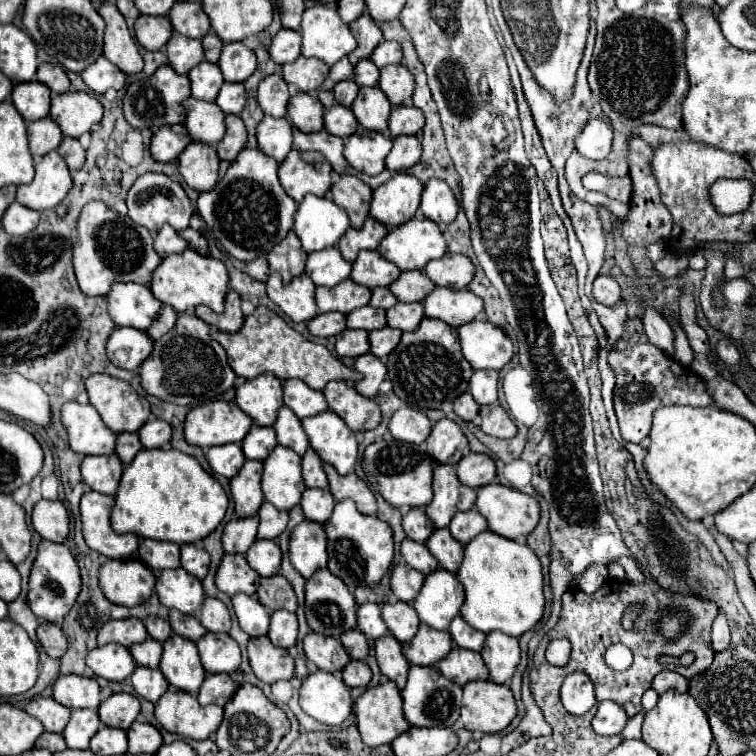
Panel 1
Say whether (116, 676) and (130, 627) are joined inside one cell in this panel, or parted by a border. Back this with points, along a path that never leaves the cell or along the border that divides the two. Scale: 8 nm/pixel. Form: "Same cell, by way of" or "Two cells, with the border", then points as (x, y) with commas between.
Two cells, with the border (98, 646), (104, 646), (110, 644), (111, 642), (116, 642), (120, 645), (128, 647)

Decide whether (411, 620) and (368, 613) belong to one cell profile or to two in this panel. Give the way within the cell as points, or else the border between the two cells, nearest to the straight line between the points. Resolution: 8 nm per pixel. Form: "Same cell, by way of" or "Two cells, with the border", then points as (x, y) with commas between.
Two cells, with the border (381, 605), (381, 614), (383, 620), (385, 621), (385, 624), (387, 625), (389, 634)

